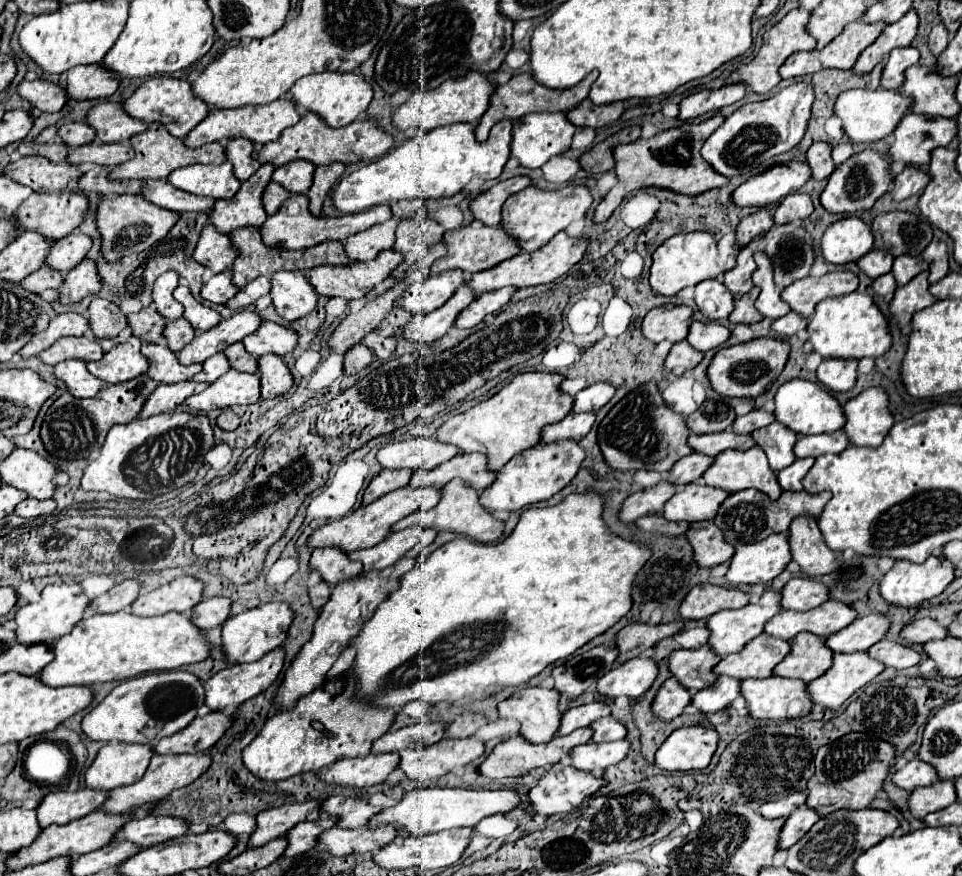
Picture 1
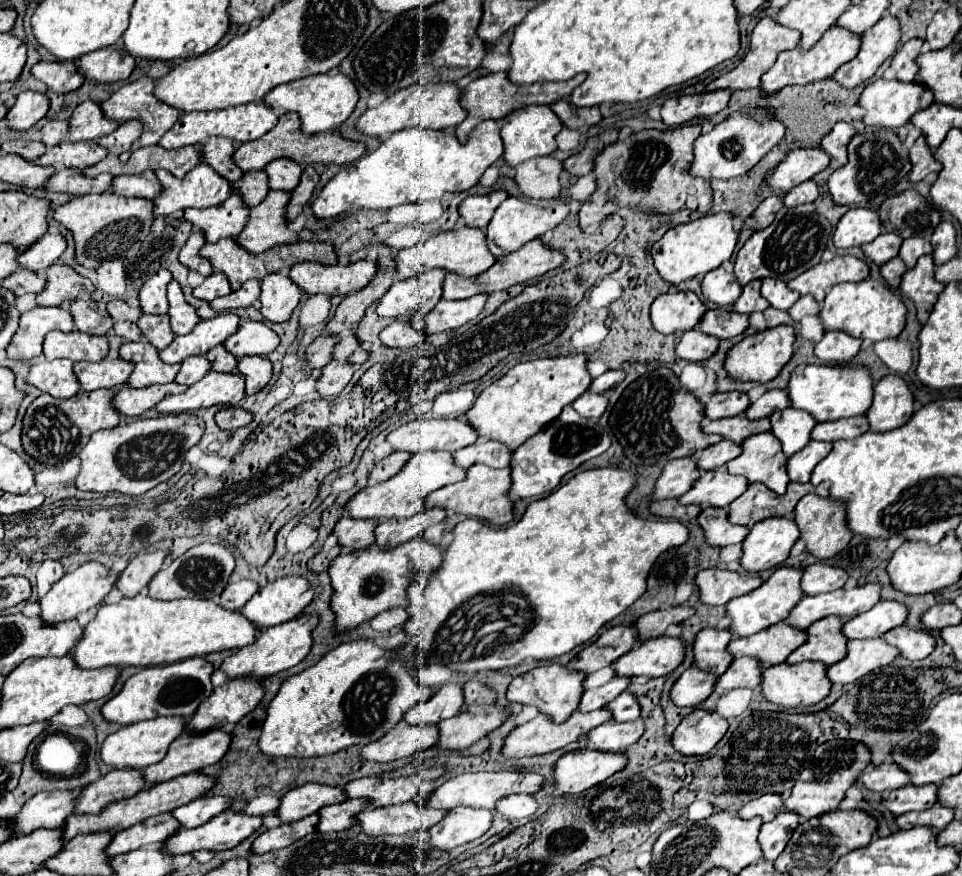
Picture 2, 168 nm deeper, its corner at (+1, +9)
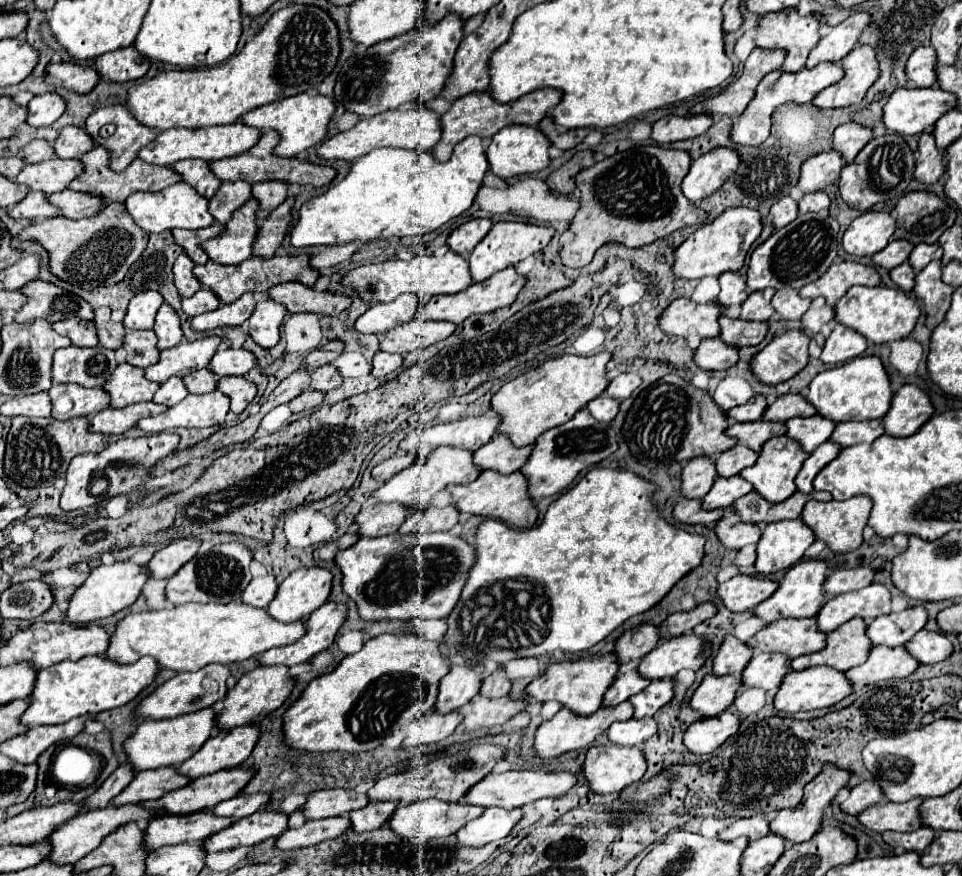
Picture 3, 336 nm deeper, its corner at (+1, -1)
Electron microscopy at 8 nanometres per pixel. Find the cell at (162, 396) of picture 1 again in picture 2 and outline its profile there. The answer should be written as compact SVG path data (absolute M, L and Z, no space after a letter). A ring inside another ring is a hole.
M176 381L172 383L164 383L164 385L152 385L146 389L130 389L124 387L116 393L114 397L114 407L122 413L122 415L130 415L130 417L138 417L144 411L148 411L150 407L158 405L164 397L168 395L176 395L186 391L188 385L178 385Z

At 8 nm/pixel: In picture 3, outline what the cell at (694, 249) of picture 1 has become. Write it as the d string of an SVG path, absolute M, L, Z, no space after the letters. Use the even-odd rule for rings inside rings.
M748 207L726 209L716 219L698 227L676 249L674 273L680 279L702 279L706 275L722 275L724 271L738 271L742 269L744 259L752 243L760 237L760 233L762 233L762 223L760 223L760 213L756 209L748 209Z

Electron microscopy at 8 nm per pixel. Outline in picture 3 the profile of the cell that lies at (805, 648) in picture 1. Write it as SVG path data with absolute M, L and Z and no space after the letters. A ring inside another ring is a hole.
M862 617L850 619L836 631L828 633L828 645L822 651L792 659L792 669L802 671L814 665L828 665L838 671L848 671L856 665L862 665L868 659L872 647L866 635L866 627L868 625Z

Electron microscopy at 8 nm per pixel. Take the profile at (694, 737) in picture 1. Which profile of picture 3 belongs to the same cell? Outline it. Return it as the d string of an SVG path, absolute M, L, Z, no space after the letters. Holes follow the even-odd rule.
M724 711L716 717L706 717L692 723L684 733L684 745L692 753L712 753L740 727L740 717Z

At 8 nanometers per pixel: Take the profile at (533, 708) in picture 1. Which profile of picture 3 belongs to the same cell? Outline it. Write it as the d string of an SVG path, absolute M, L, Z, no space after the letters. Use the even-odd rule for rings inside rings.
M612 653L604 655L586 655L574 661L562 661L562 663L552 663L546 667L546 671L534 679L528 685L528 693L536 697L538 701L560 701L564 707L572 709L578 715L590 715L602 705L602 695L606 693L606 687L614 681L618 673L618 657Z

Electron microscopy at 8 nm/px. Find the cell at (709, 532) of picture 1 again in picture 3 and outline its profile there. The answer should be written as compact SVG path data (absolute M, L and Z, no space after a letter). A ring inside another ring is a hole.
M728 513L716 523L716 535L726 549L742 549L744 545L758 543L762 531L754 523L742 523L736 513Z

